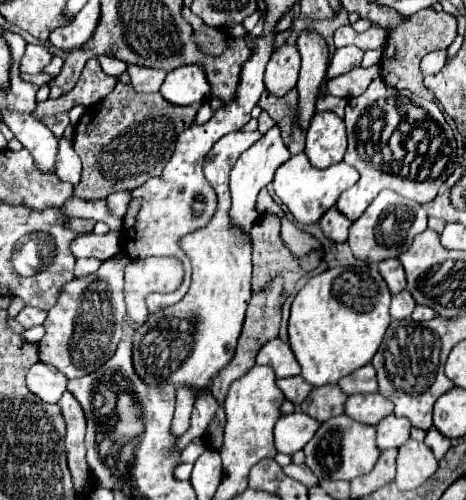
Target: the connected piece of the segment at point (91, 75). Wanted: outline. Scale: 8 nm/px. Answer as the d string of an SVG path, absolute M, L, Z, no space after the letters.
M90 58L80 74L78 84L74 86L74 90L70 90L68 94L62 94L60 98L52 100L48 98L46 102L38 102L32 116L34 118L42 118L42 116L56 116L62 114L66 110L70 110L76 104L84 104L84 106L94 106L96 102L100 102L102 98L106 98L106 94L116 86L116 78L108 76L96 58Z

